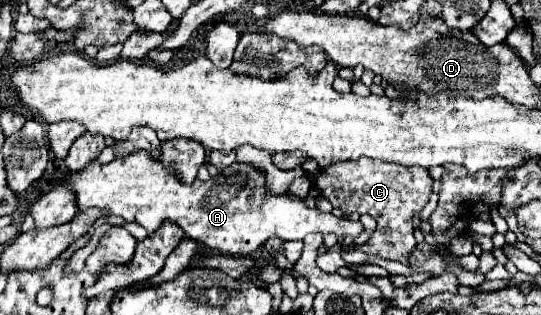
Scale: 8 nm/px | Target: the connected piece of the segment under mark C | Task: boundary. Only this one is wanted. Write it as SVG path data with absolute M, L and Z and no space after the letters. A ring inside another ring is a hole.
M361 157L357 161L341 161L323 169L319 175L315 175L313 185L323 197L329 199L333 208L340 209L345 215L356 211L361 215L368 214L377 221L377 229L373 231L371 239L355 249L383 259L407 263L417 245L413 237L413 215L425 207L431 195L433 179L429 177L427 169L401 167L397 163Z

